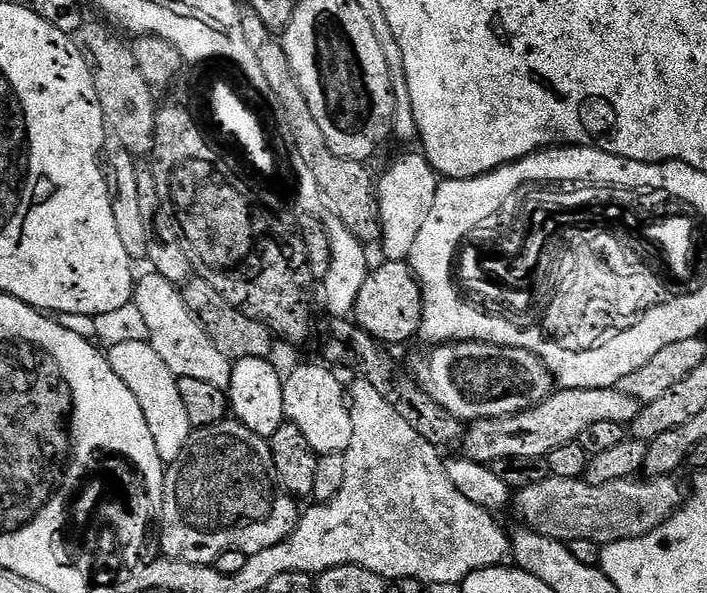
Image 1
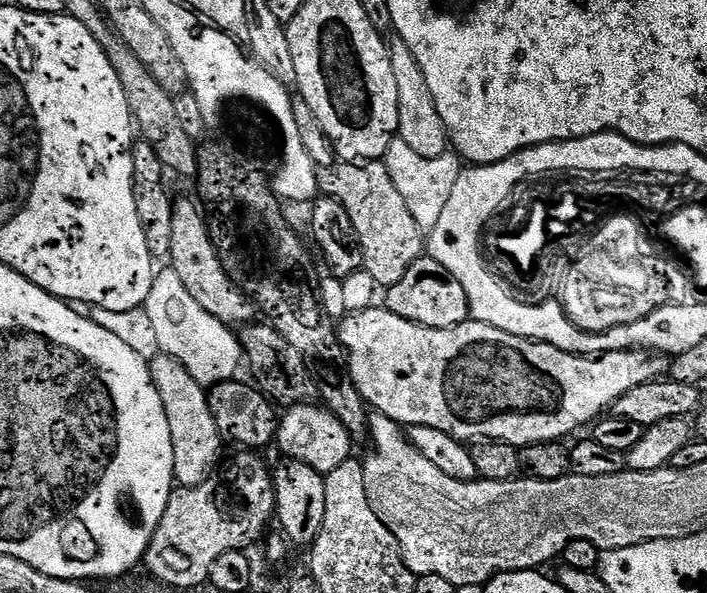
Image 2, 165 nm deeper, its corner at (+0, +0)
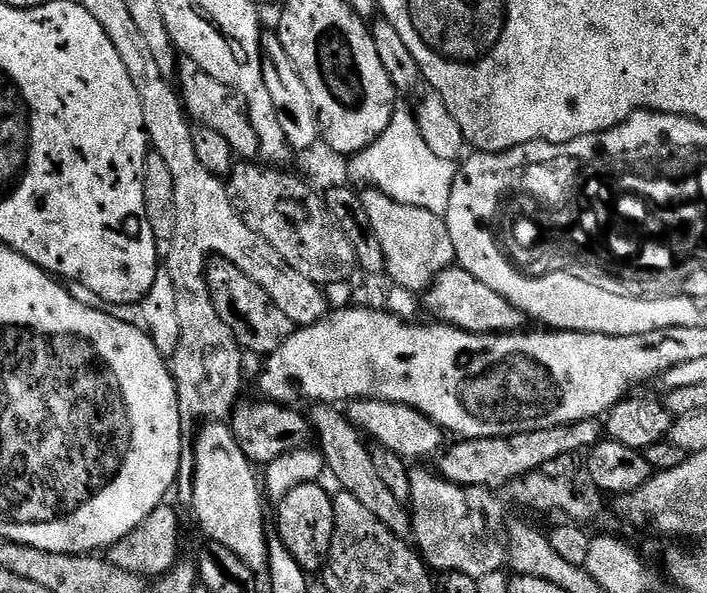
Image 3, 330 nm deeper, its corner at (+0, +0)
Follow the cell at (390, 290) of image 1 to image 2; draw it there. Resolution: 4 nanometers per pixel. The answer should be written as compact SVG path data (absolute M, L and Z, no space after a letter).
M431 258L416 260L414 266L410 266L410 270L402 278L402 282L387 289L386 296L389 312L427 328L453 328L470 319L468 299L466 290L462 290L462 282L458 282L458 278L454 278L454 274L446 270L446 266Z

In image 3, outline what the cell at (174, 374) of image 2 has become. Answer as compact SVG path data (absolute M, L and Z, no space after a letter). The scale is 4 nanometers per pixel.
M205 423L196 434L196 441L194 441L196 465L194 466L194 478L192 479L191 511L196 511L196 520L200 523L201 530L208 535L207 539L211 543L221 544L227 546L230 550L234 550L234 554L238 554L238 558L242 558L242 562L246 562L246 566L253 568L257 574L263 573L268 567L268 538L270 532L269 529L264 529L265 497L262 495L262 484L258 479L257 469L252 461L246 458L246 454L242 454L242 446L238 446L231 427L227 423Z

